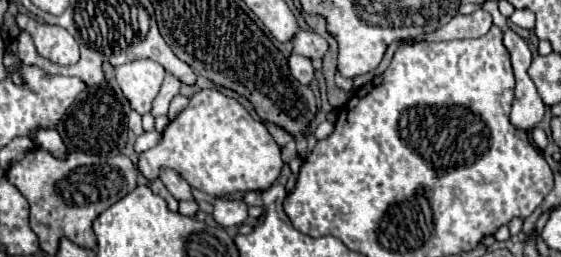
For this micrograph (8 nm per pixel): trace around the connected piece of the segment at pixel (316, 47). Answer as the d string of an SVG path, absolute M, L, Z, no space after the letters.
M298 30L298 34L294 34L292 38L292 46L296 54L302 54L312 60L322 58L328 50L328 42L312 30Z

